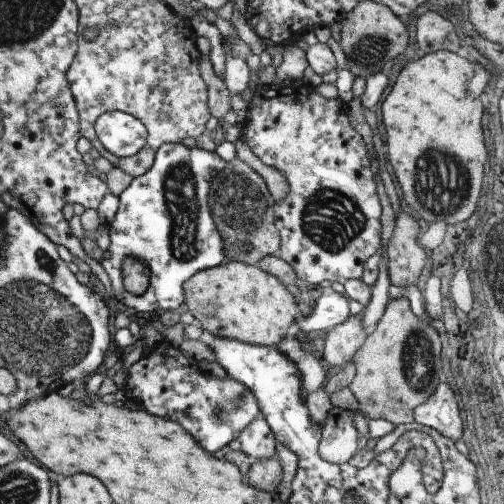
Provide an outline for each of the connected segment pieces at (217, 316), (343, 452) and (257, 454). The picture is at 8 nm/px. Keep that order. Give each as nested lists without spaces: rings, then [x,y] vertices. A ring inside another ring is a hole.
[[[228,261],[196,272],[182,284],[182,291],[185,306],[201,329],[207,330],[212,336],[239,340],[255,346],[277,348],[282,338],[292,331],[294,319],[298,314],[296,296],[292,296],[280,280],[256,265],[245,262]]]
[[[331,407],[327,412],[327,418],[320,428],[320,440],[318,444],[318,455],[331,464],[347,463],[347,460],[355,454],[357,449],[357,430],[351,422],[351,413],[349,411],[337,412],[337,407]]]
[[[261,414],[237,436],[240,451],[253,460],[267,460],[275,458],[276,440]]]

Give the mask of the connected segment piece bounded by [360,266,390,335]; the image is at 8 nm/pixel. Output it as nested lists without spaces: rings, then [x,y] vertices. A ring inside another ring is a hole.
[[[379,266],[379,274],[377,274],[377,280],[373,282],[373,286],[370,288],[369,302],[360,313],[361,326],[365,328],[367,335],[375,328],[379,318],[383,312],[385,312],[385,306],[389,302],[389,294],[387,294],[387,288],[389,288],[390,282],[388,281],[388,272],[386,267]]]

